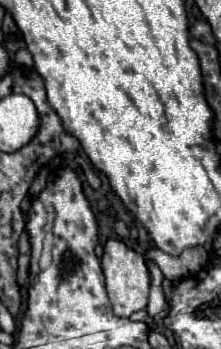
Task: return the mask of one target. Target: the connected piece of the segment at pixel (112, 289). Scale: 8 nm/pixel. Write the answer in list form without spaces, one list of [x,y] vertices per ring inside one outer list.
[[[108,239],[104,243],[104,255],[102,255],[102,271],[106,277],[106,291],[108,299],[114,307],[114,313],[118,317],[130,317],[138,309],[146,309],[148,303],[148,289],[150,289],[150,273],[144,263],[142,253],[134,251],[130,245],[118,239]]]

